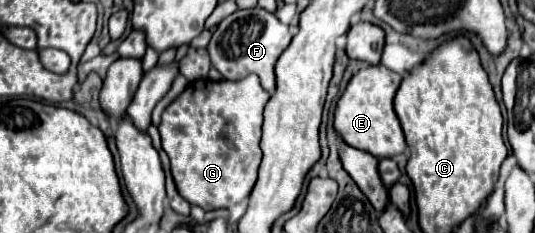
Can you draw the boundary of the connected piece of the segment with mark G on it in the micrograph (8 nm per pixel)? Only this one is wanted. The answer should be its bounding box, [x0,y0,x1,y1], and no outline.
[159,75,271,211]

